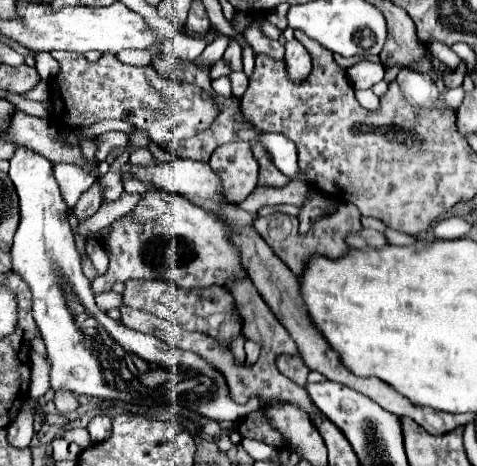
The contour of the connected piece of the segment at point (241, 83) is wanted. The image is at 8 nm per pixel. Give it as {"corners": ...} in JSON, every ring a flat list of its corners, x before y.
{"corners":[[232,72,230,74,230,82,232,82,232,94,236,98,240,98,248,88,248,78,246,78,244,72]]}

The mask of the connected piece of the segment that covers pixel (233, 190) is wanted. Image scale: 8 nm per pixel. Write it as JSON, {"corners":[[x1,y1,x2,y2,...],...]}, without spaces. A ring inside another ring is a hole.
{"corners":[[234,142,214,150,210,166,222,178,222,188,230,204,240,204,258,185,259,165,248,142]]}

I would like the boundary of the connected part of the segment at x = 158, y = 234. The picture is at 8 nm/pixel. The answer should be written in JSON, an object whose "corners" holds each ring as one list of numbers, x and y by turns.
{"corners":[[146,190,138,206,108,226,108,240,102,244,108,250,110,266,106,274,92,280,92,292,110,292,116,282,126,280,170,280,180,288,208,288,212,284,224,286,228,280,238,278,244,268,236,248,232,248,222,222,190,204,180,194,162,190]]}

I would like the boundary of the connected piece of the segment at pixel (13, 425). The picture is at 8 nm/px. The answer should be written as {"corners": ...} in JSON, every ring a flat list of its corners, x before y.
{"corners":[[24,402,18,416,10,422,10,428,8,428,8,440,12,446,18,446,18,448,24,448,30,444,32,440,32,434,34,434,34,408,30,402]]}

